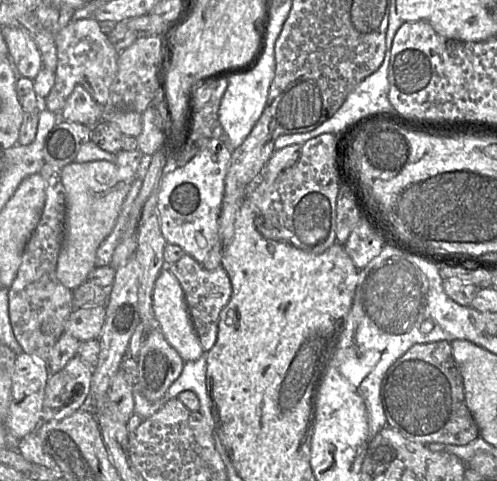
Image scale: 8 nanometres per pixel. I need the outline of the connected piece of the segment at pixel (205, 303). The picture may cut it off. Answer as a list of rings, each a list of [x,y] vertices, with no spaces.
[[[185,254],[177,262],[167,265],[179,281],[185,295],[189,313],[204,352],[208,352],[215,344],[218,331],[220,311],[231,298],[232,286],[226,270],[220,265],[214,270],[206,270],[192,256]]]

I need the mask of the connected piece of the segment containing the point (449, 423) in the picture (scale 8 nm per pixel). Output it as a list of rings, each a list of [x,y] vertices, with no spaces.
[[[448,341],[413,345],[387,370],[380,397],[387,425],[414,442],[466,445],[479,436],[479,428],[466,405],[463,378]]]

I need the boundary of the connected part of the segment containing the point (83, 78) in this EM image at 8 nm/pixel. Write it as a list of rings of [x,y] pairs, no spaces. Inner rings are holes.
[[[94,18],[70,21],[66,27],[54,35],[57,47],[57,69],[53,88],[45,98],[46,108],[60,117],[65,103],[76,85],[82,85],[93,99],[110,109],[110,86],[117,73],[119,53]]]

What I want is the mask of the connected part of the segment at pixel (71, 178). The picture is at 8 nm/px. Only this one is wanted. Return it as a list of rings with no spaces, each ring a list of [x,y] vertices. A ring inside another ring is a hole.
[[[96,160],[66,165],[61,170],[61,180],[65,190],[66,215],[56,276],[64,286],[73,290],[85,282],[88,274],[95,268],[97,249],[114,228],[135,178],[120,177],[115,163]]]

